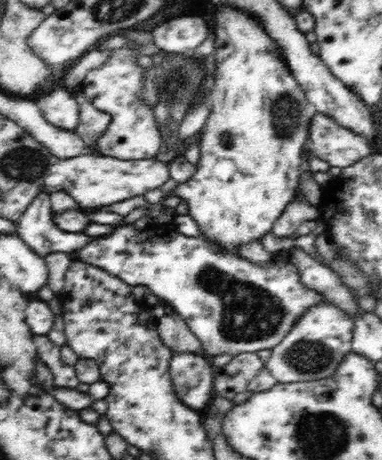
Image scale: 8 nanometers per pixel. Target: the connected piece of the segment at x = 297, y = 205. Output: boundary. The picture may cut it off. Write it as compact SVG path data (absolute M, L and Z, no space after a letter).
M297 193L277 218L272 231L276 237L291 237L296 233L296 229L306 221L319 220L322 212L319 207L309 204Z

